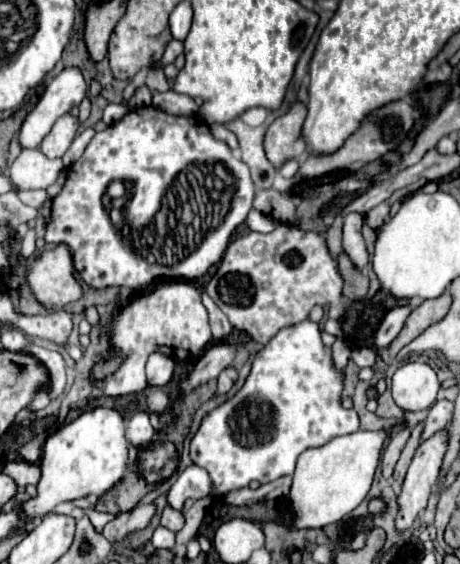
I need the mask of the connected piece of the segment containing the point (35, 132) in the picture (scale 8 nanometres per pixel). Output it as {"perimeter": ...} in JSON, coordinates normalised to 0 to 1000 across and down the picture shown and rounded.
{"perimeter":[[[139,121],[126,135],[113,138],[113,145],[100,152],[91,174],[83,177],[83,184],[74,188],[74,195],[52,209],[48,216],[48,227],[39,230],[35,238],[35,248],[43,255],[43,262],[87,262],[87,252],[91,245],[100,245],[100,238],[109,234],[109,227],[117,223],[117,216],[135,206],[135,202],[148,202],[157,188],[170,188],[187,170],[187,145],[174,131],[170,121]]]}

